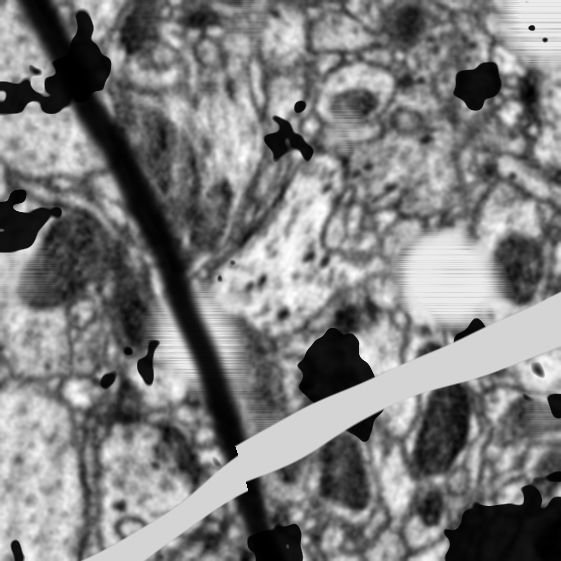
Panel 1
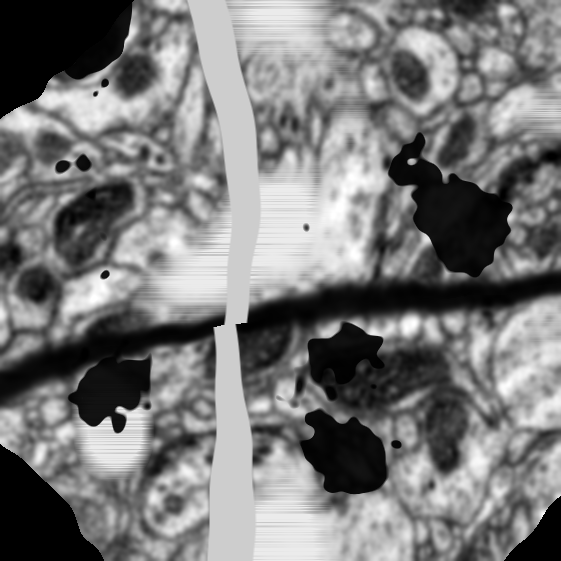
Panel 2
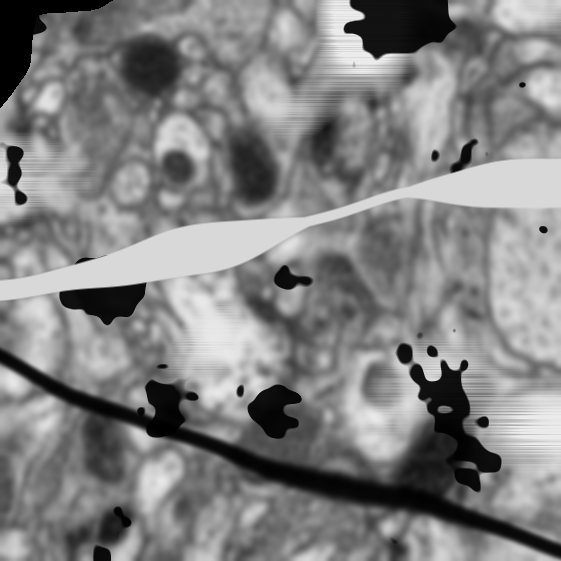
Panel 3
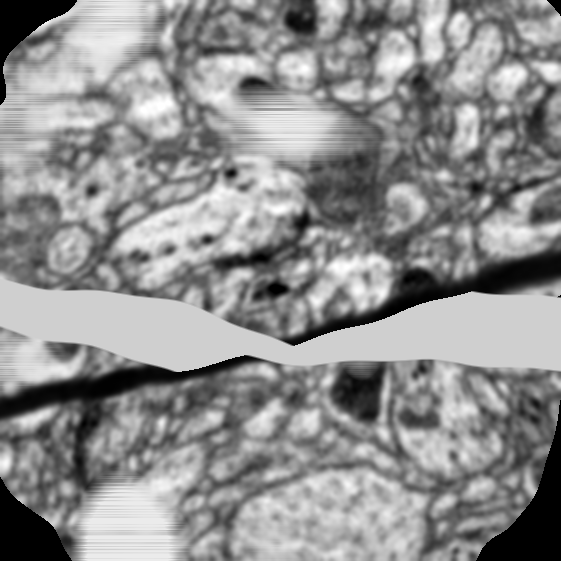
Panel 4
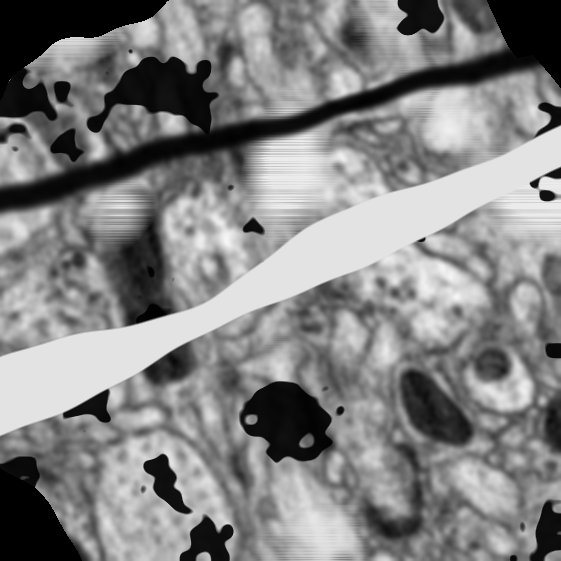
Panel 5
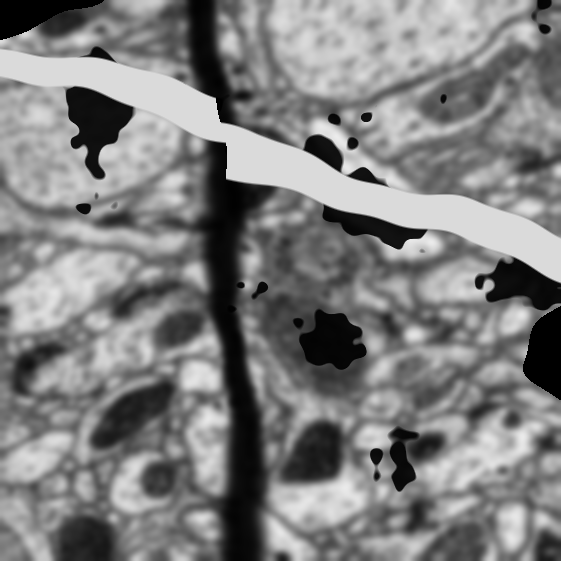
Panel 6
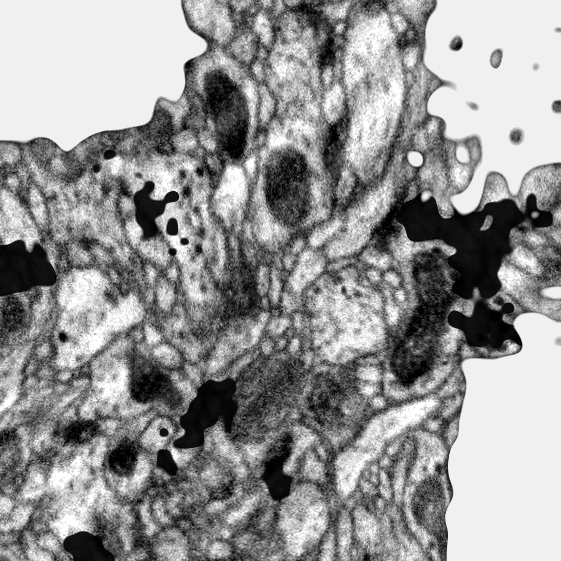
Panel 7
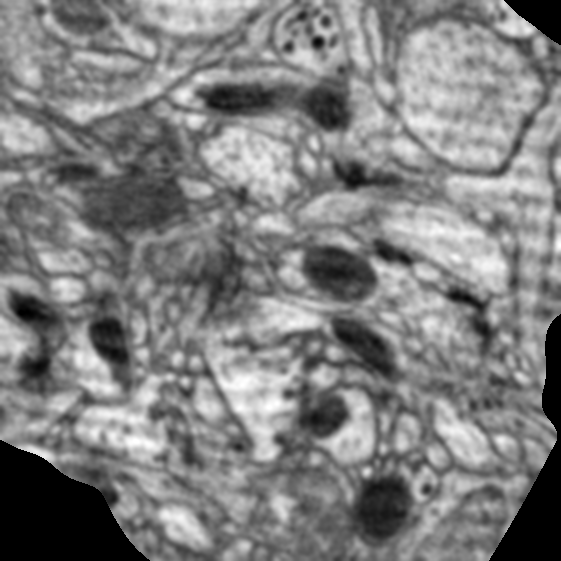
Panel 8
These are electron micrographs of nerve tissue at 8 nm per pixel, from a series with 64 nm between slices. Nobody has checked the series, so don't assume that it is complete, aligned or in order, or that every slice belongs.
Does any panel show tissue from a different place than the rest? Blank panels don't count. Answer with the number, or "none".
none

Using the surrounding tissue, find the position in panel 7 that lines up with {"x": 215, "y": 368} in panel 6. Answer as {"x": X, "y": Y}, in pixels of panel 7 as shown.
{"x": 242, "y": 209}

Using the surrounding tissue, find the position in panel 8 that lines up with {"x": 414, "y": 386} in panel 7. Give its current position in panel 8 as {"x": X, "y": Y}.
{"x": 201, "y": 82}

